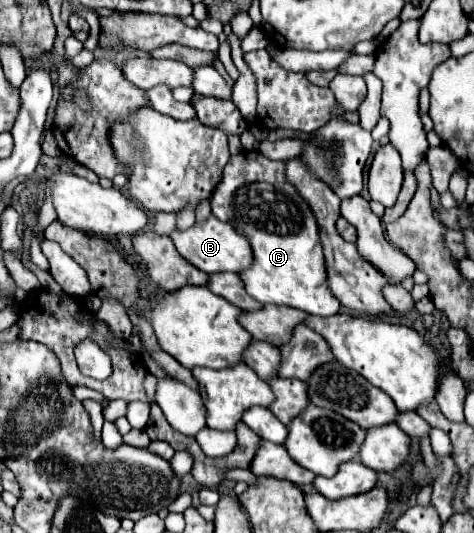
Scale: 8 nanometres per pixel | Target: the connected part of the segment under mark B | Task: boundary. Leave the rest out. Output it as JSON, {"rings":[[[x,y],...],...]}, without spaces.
{"rings":[[[213,214],[207,220],[203,220],[203,222],[195,222],[187,230],[177,230],[175,228],[169,236],[171,236],[177,252],[187,262],[191,262],[195,268],[199,268],[199,270],[203,270],[207,274],[223,272],[223,270],[239,272],[239,270],[245,270],[251,264],[251,246],[245,240],[245,236],[241,236],[231,224],[221,222]]]}

